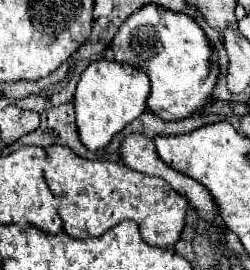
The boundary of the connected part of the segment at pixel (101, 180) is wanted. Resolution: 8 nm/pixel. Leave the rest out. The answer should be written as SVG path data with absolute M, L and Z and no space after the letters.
M54 146L46 150L44 180L50 192L60 198L58 214L62 218L62 230L76 240L102 236L112 226L124 220L134 220L146 244L170 248L184 228L184 216L188 210L186 198L178 196L178 192L174 192L162 178L134 172L122 162L84 160L74 156L70 148Z

